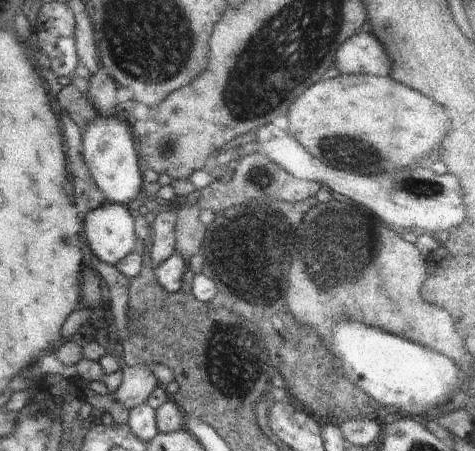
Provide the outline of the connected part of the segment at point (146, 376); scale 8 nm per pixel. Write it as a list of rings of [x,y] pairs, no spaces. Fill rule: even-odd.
[[[154,365],[128,366],[122,368],[122,382],[120,387],[111,395],[114,400],[124,404],[128,410],[138,408],[146,403],[152,390],[160,383],[154,375]]]

